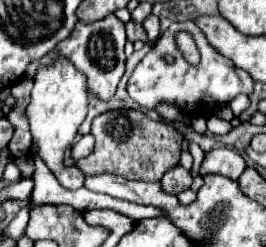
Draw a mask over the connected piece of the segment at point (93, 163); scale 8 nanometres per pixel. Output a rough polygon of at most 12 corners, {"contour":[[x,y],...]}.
{"contour":[[138,110],[94,118],[82,174],[160,182],[182,132]]}

